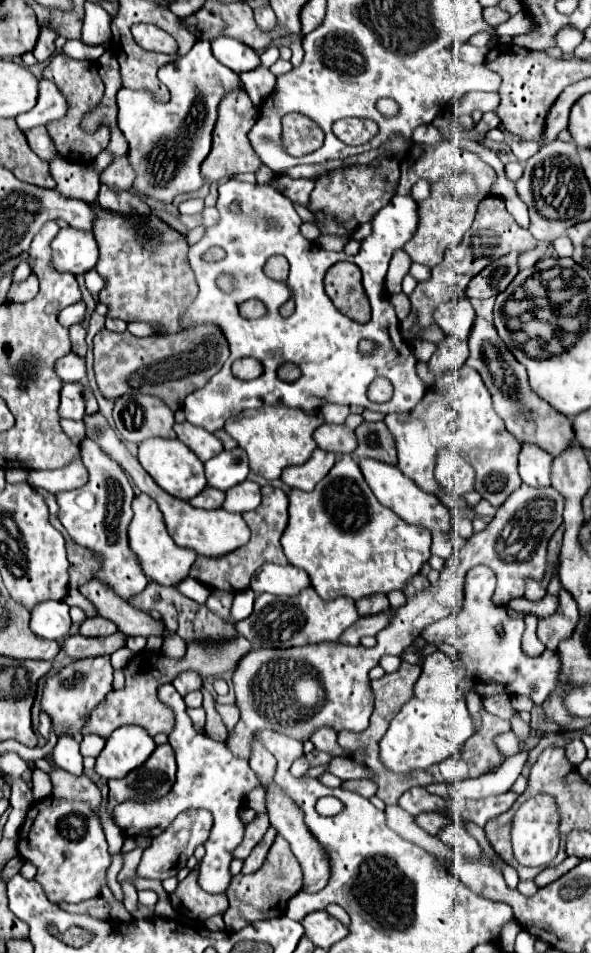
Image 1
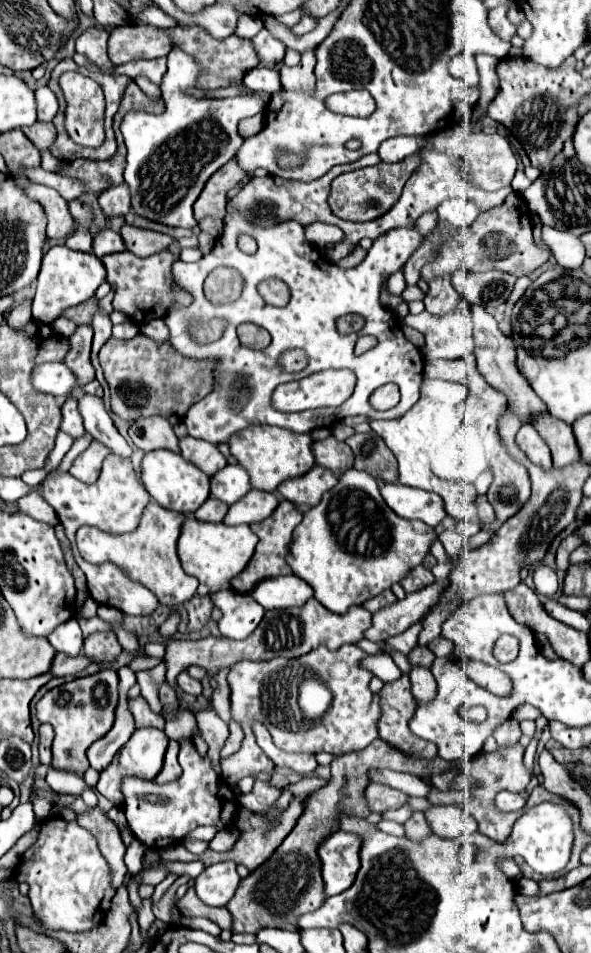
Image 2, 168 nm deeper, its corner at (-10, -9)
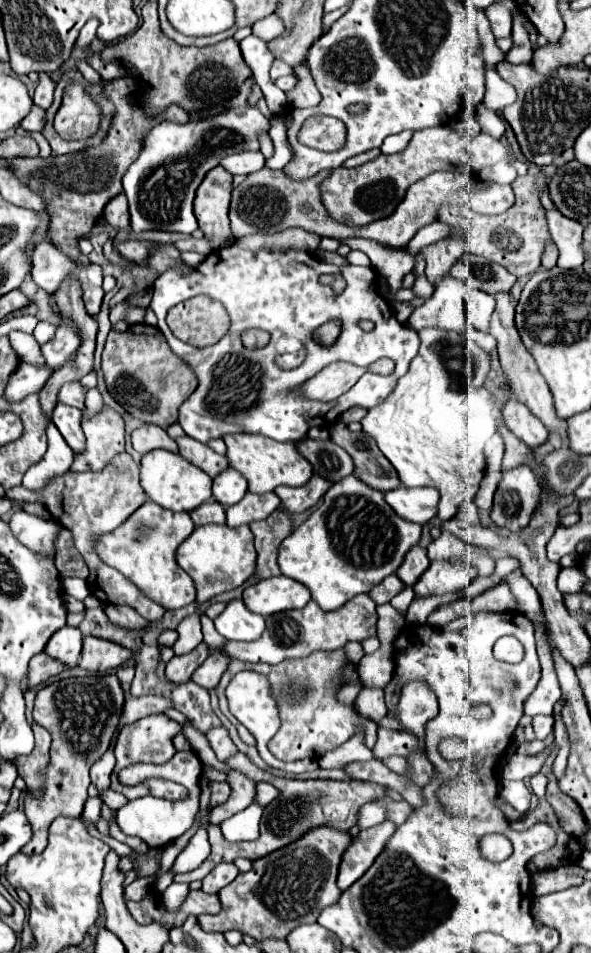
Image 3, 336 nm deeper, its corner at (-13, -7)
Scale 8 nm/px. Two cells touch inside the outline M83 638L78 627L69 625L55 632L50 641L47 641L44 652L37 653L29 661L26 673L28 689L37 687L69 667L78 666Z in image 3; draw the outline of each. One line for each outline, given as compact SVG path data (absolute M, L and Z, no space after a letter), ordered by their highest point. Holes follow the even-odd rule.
M65 625L50 637L44 652L52 659L60 661L67 668L78 666L83 638L84 636L78 627Z
M37 653L28 664L26 678L28 679L28 689L33 689L38 685L48 681L50 677L57 676L66 670L67 667L60 661L47 656L47 653Z

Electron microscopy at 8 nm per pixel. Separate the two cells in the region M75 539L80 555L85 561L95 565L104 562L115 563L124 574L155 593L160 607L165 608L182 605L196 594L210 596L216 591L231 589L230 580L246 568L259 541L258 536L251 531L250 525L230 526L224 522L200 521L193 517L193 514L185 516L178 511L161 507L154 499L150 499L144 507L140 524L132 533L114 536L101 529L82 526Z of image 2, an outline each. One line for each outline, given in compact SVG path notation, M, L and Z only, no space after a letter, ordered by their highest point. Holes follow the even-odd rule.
M150 499L141 515L140 524L132 531L132 533L126 533L123 535L108 534L101 529L97 529L90 526L82 526L76 533L75 539L77 543L80 555L82 555L85 561L89 561L92 564L99 565L104 562L111 562L118 565L124 574L130 576L130 578L142 583L156 594L159 600L160 607L175 608L182 605L185 601L192 599L197 594L197 587L199 584L198 579L192 575L188 575L182 568L180 558L177 553L177 541L180 536L181 525L184 522L185 515L178 513L178 511L172 511L172 509L166 509L161 507L154 499Z
M193 514L185 516L181 525L180 536L177 541L177 553L182 564L182 568L188 575L198 579L197 594L199 596L210 596L220 590L231 589L230 580L236 577L248 565L255 547L258 544L258 536L251 531L250 525L226 525L226 523L215 523L200 521L193 517Z

